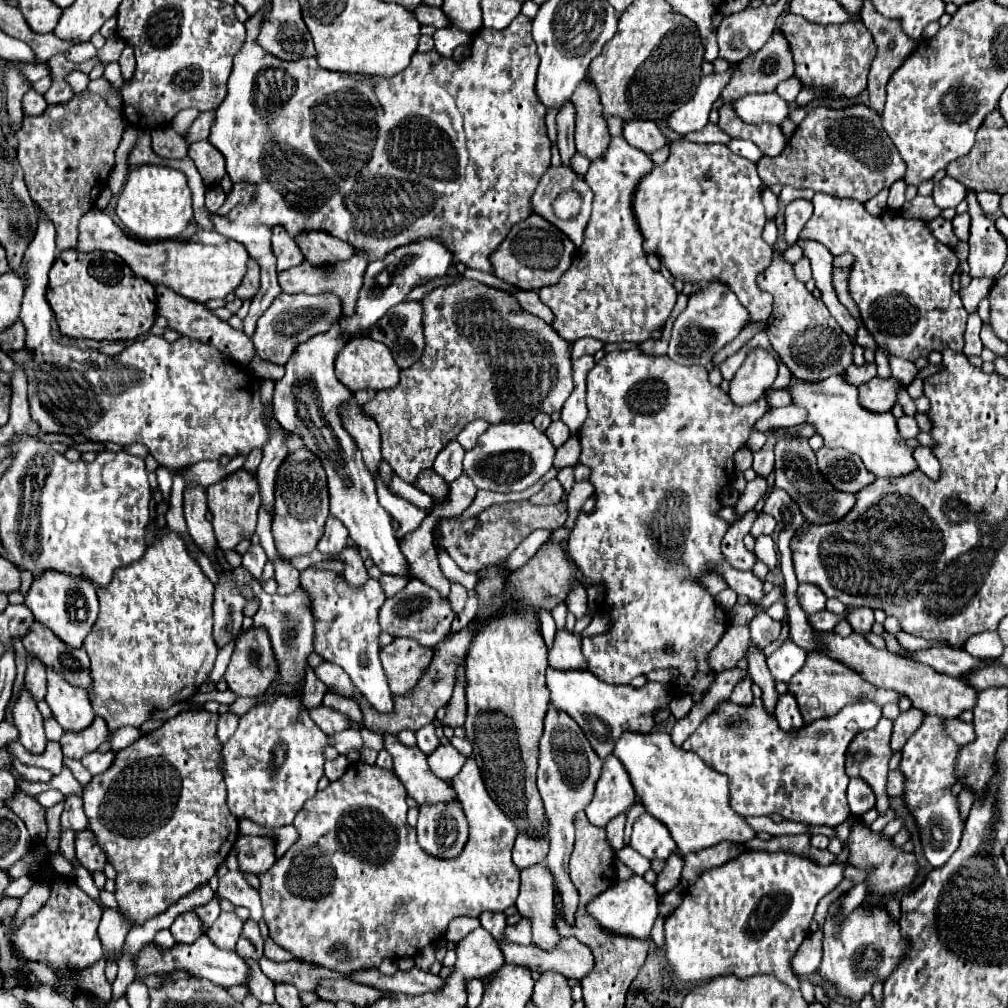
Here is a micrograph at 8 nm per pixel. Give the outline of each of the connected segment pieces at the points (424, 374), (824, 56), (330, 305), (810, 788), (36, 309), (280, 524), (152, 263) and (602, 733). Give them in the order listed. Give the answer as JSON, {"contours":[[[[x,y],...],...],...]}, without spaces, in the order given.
{"contours":[[[[464,279],[458,281],[454,285],[446,285],[446,287],[438,287],[434,289],[430,295],[426,295],[422,301],[424,305],[424,339],[426,339],[426,347],[424,347],[424,355],[418,363],[414,363],[410,369],[402,369],[400,373],[400,383],[396,389],[386,389],[386,391],[378,391],[376,397],[364,405],[364,411],[374,417],[374,421],[380,427],[382,433],[382,457],[388,461],[388,465],[398,473],[398,477],[402,477],[406,483],[414,483],[416,475],[426,469],[432,467],[436,455],[442,451],[442,447],[446,447],[450,441],[454,441],[458,437],[458,433],[466,427],[466,423],[472,423],[474,419],[484,419],[488,423],[502,423],[502,421],[532,421],[538,413],[554,413],[560,411],[564,401],[568,399],[568,395],[574,391],[574,381],[572,381],[572,369],[570,369],[570,345],[562,343],[560,335],[548,325],[544,323],[540,317],[524,311],[518,301],[508,295],[506,291],[482,285],[474,279]]],[[[788,13],[782,23],[782,33],[790,43],[796,63],[796,77],[802,85],[830,89],[834,97],[856,97],[866,87],[866,75],[876,55],[876,47],[862,21],[820,27],[816,23],[808,23],[800,15]]],[[[280,293],[270,309],[258,319],[256,331],[254,331],[254,347],[258,355],[264,361],[276,363],[276,365],[286,365],[286,361],[292,357],[294,349],[310,339],[316,333],[328,331],[332,319],[340,315],[340,299],[336,295],[306,295],[306,293],[296,293],[296,295],[286,295]]],[[[754,699],[748,707],[738,707],[734,705],[732,701],[724,701],[712,715],[708,715],[708,719],[686,739],[686,743],[682,745],[686,751],[694,751],[708,767],[712,767],[714,771],[718,773],[724,773],[728,777],[728,783],[730,783],[730,807],[738,813],[738,815],[772,815],[772,813],[780,813],[784,819],[792,819],[792,821],[800,821],[804,825],[828,825],[828,827],[836,827],[840,823],[844,823],[846,819],[850,819],[850,811],[848,811],[848,801],[846,801],[846,787],[848,787],[848,781],[850,777],[846,775],[844,771],[844,763],[846,763],[846,749],[850,745],[850,741],[860,733],[860,731],[866,731],[866,729],[872,729],[876,727],[876,723],[880,721],[882,717],[882,709],[880,705],[876,703],[870,703],[870,701],[860,701],[860,703],[852,703],[852,705],[846,705],[844,709],[840,709],[836,715],[832,717],[824,717],[824,719],[816,719],[808,725],[804,725],[800,731],[780,731],[780,725],[776,723],[774,715],[764,711],[764,703],[762,699]]],[[[40,209],[38,231],[24,259],[26,287],[20,307],[20,321],[28,331],[26,347],[34,351],[34,361],[26,369],[26,379],[32,419],[40,423],[42,433],[64,433],[68,437],[80,433],[88,437],[88,441],[112,441],[118,445],[142,443],[148,447],[150,455],[170,471],[204,459],[218,461],[220,457],[246,457],[252,449],[262,449],[264,443],[268,443],[268,435],[272,435],[272,405],[260,401],[260,379],[252,377],[240,367],[234,367],[232,361],[210,345],[190,343],[188,337],[168,343],[164,337],[148,335],[144,339],[136,339],[118,355],[104,355],[94,349],[62,345],[52,339],[54,311],[46,301],[46,287],[48,271],[56,259],[56,229],[48,215],[44,215]]],[[[298,449],[290,453],[282,467],[278,469],[276,479],[276,509],[272,517],[272,535],[278,553],[284,559],[312,553],[324,533],[324,523],[328,517],[330,513],[328,513],[326,473],[320,465],[320,459],[308,449]]],[[[92,205],[88,213],[82,215],[78,225],[78,243],[76,251],[90,253],[90,251],[110,251],[120,255],[126,265],[140,277],[148,279],[154,285],[164,285],[176,291],[178,295],[184,295],[186,299],[206,303],[208,299],[224,299],[228,293],[232,293],[244,273],[246,273],[246,257],[248,251],[242,243],[232,241],[212,229],[200,229],[196,235],[190,237],[190,241],[178,241],[174,239],[174,249],[166,247],[166,241],[138,241],[128,237],[112,219],[102,211],[100,207]]],[[[548,667],[546,671],[546,687],[550,691],[550,703],[558,709],[558,711],[564,711],[568,713],[584,731],[586,739],[590,741],[592,749],[600,755],[600,759],[606,759],[612,749],[614,749],[614,743],[620,739],[620,735],[630,729],[630,731],[640,731],[640,733],[650,733],[656,725],[656,711],[664,709],[670,705],[672,701],[672,687],[664,685],[664,683],[656,683],[656,681],[648,681],[644,687],[632,687],[632,685],[610,685],[610,683],[604,683],[600,681],[596,675],[592,675],[592,671],[588,669],[568,669],[568,671],[562,671],[562,669],[554,669],[554,667]]]]}

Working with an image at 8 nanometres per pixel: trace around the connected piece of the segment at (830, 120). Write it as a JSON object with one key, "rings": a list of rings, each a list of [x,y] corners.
{"rings":[[[850,105],[844,109],[812,107],[784,151],[778,157],[764,155],[756,163],[756,169],[764,187],[792,185],[796,189],[856,199],[860,203],[902,179],[906,171],[896,145],[888,139],[880,123],[880,115],[866,105]]]}

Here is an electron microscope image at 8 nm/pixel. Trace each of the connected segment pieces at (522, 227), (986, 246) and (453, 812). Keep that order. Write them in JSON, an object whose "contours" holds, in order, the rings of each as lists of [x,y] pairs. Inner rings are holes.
{"contours":[[[[532,213],[528,219],[524,219],[512,227],[512,231],[504,239],[504,243],[492,253],[490,261],[492,261],[492,267],[496,271],[496,277],[500,277],[502,281],[516,285],[520,289],[538,291],[546,285],[558,283],[562,273],[570,267],[574,253],[576,253],[576,247],[572,245],[572,241],[562,231],[558,231],[546,219]],[[520,269],[530,271],[526,279],[518,279]]],[[[968,189],[966,193],[968,213],[970,213],[970,277],[992,277],[1006,263],[1006,239],[994,227],[994,223],[984,215],[976,201],[976,193]]],[[[460,801],[420,805],[416,831],[418,843],[426,853],[444,859],[458,857],[468,839],[468,823]]]]}

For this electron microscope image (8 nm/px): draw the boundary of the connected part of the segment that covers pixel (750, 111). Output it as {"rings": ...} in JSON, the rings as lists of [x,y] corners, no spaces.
{"rings":[[[776,91],[746,95],[734,103],[734,109],[740,115],[740,119],[744,119],[746,123],[756,123],[756,125],[758,123],[780,125],[790,113],[788,103],[784,103],[784,99],[780,99]]]}

